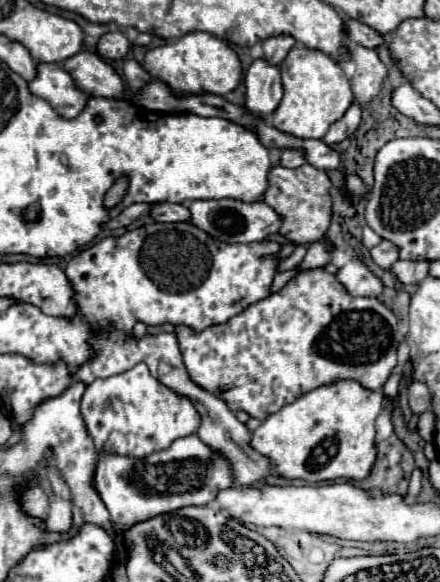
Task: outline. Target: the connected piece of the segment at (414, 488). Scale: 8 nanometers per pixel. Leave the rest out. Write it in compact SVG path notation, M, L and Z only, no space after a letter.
M414 471L412 477L410 477L410 485L408 485L408 497L406 497L408 503L412 503L416 499L416 495L420 493L420 487L422 487L422 483L420 483L420 471Z

